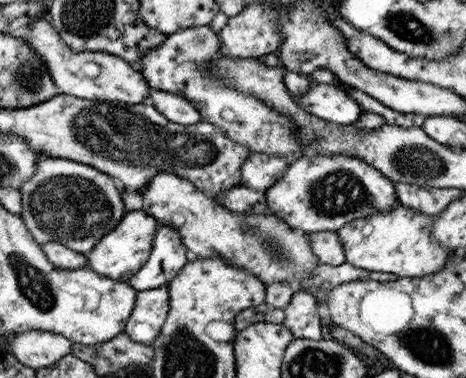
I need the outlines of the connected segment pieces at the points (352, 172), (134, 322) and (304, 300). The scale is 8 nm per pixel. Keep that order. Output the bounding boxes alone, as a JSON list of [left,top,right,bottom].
[[263,156,399,233],[123,284,169,346],[281,289,321,339]]

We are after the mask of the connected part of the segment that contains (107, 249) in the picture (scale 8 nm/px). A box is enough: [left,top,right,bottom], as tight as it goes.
[86,207,158,282]

